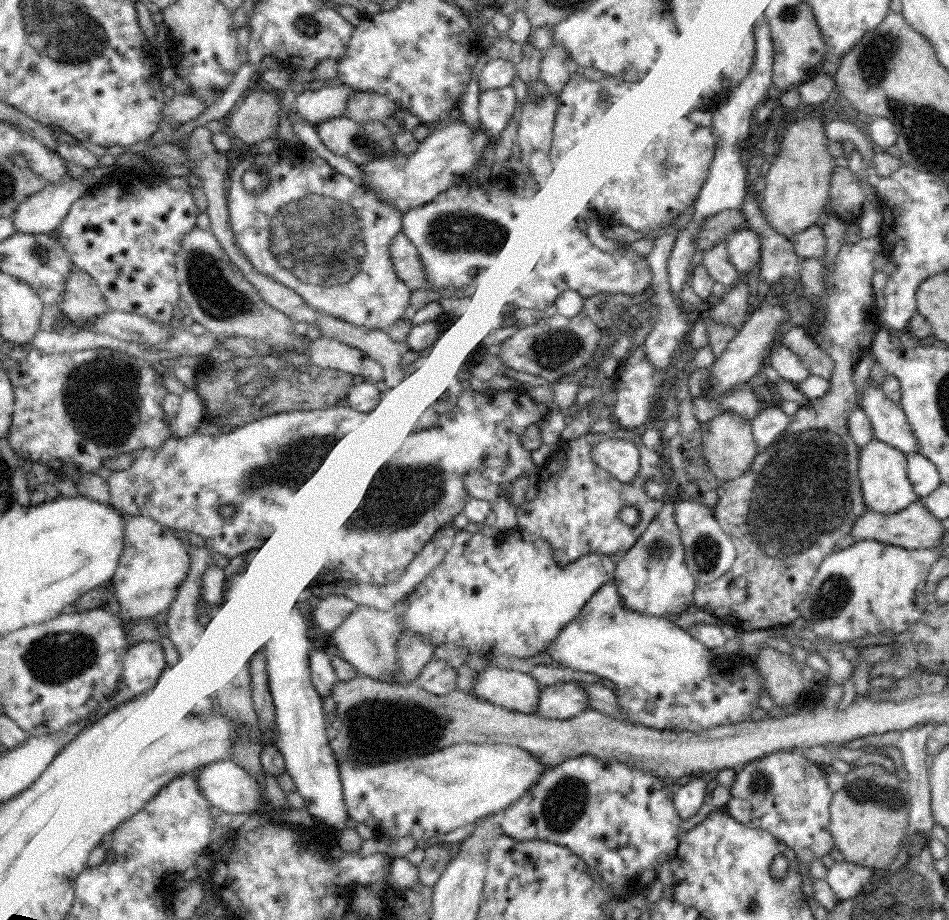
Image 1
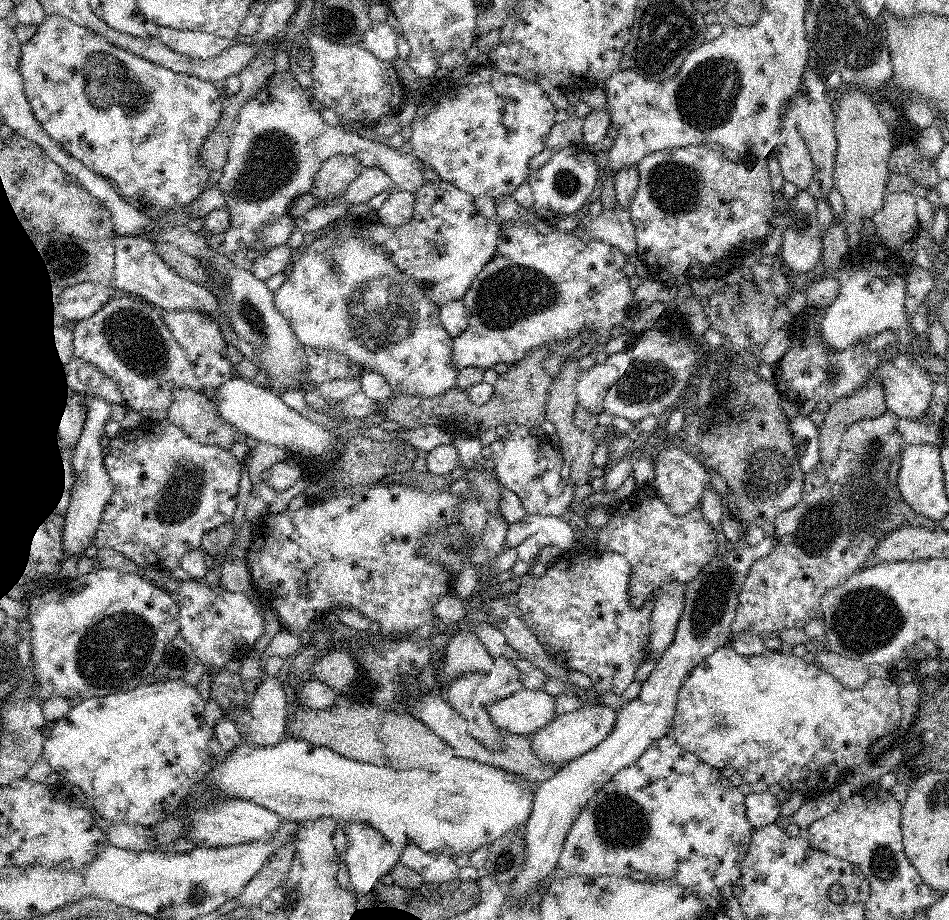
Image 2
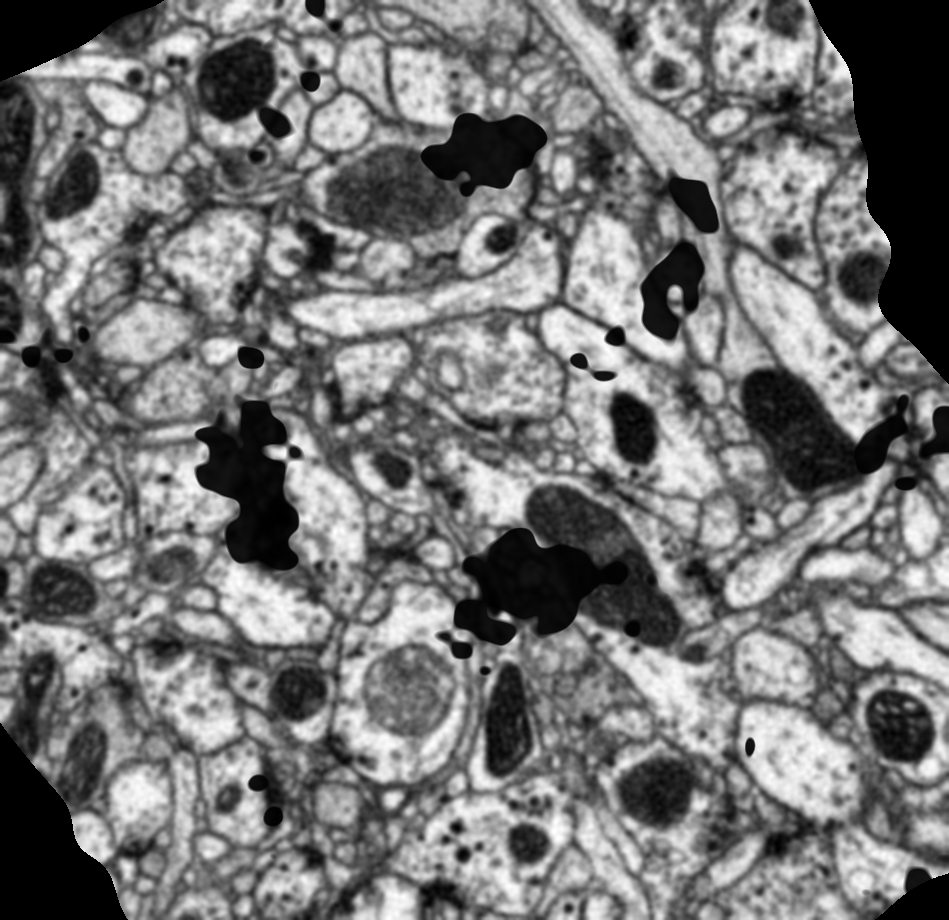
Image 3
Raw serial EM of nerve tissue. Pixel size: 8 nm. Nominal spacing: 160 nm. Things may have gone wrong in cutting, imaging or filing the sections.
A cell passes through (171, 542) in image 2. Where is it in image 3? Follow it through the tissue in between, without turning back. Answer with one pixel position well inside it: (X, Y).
(651, 785)

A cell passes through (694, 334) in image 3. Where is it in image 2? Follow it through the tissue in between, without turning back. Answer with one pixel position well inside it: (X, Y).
(527, 713)

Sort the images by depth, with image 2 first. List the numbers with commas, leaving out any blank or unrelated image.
2, 1, 3

